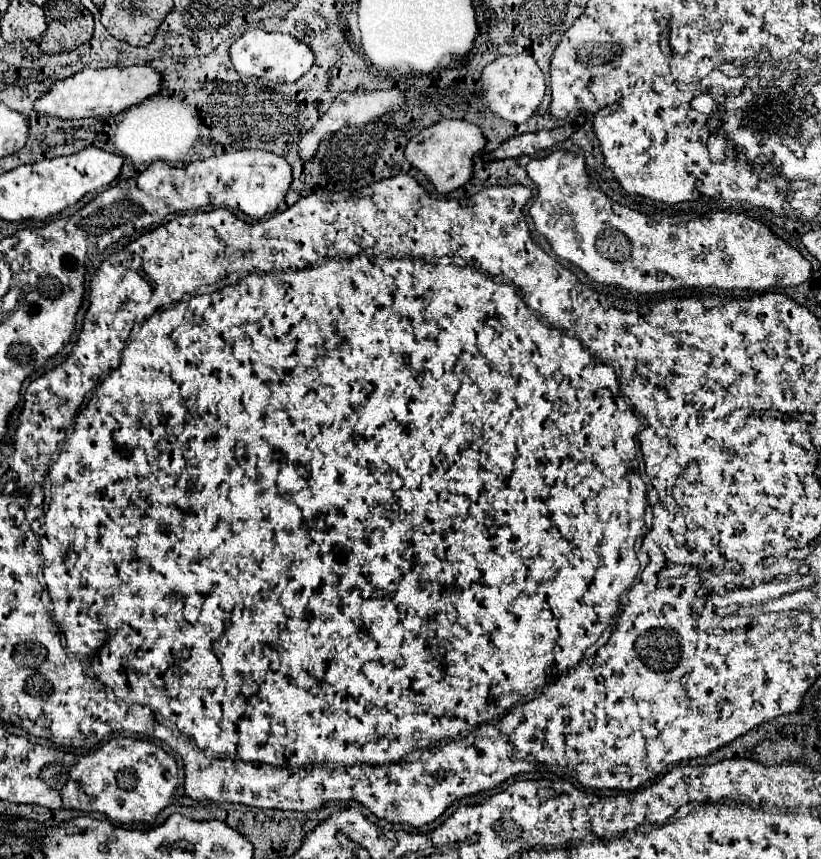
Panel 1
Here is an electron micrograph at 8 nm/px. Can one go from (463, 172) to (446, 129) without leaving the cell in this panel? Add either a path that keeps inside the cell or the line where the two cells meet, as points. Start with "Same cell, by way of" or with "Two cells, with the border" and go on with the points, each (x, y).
Same cell, by way of (455, 152)

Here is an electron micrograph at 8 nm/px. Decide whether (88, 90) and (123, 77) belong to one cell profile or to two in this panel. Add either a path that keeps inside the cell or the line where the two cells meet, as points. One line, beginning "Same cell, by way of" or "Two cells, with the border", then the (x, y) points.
Same cell, by way of (105, 78)

